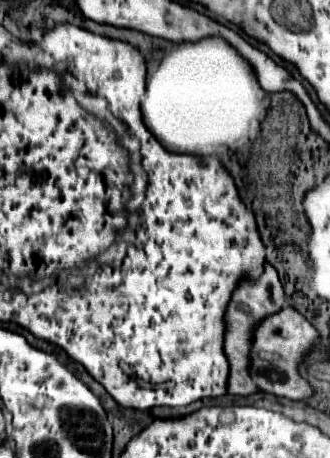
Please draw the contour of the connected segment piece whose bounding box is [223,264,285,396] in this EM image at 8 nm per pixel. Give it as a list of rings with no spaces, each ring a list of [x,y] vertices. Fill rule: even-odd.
[[[271,264],[263,266],[263,274],[259,278],[243,278],[237,282],[231,300],[225,308],[225,344],[223,344],[223,352],[229,360],[229,382],[227,382],[227,392],[229,394],[237,394],[237,396],[249,396],[253,392],[257,392],[257,388],[253,386],[253,380],[249,378],[249,372],[245,370],[245,366],[249,366],[249,358],[245,358],[245,354],[249,354],[249,326],[253,326],[253,322],[261,322],[261,318],[265,314],[275,314],[279,308],[285,306],[285,294],[283,294],[283,286],[279,282],[277,270]]]

